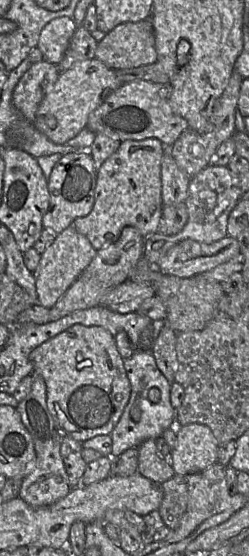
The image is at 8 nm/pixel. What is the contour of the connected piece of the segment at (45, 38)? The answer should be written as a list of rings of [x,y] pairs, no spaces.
[[[59,17],[48,22],[41,31],[37,47],[48,62],[58,65],[77,28],[72,17]]]

